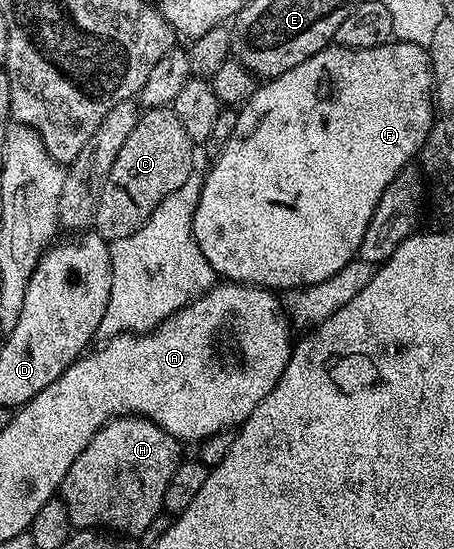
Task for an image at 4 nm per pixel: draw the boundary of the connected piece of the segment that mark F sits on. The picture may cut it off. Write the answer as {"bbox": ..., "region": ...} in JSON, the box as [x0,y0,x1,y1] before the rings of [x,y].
{"bbox":[194,39,436,290],"region":[[[395,39],[375,48],[331,46],[312,54],[312,58],[300,62],[300,66],[292,66],[292,70],[267,79],[254,91],[249,102],[241,105],[232,138],[221,145],[219,152],[222,153],[219,154],[214,169],[205,173],[200,202],[194,215],[194,237],[200,246],[200,254],[208,258],[212,270],[223,281],[249,284],[255,288],[297,290],[308,284],[324,282],[324,278],[332,278],[336,270],[344,270],[344,266],[348,266],[348,262],[359,255],[360,242],[364,242],[364,230],[368,230],[368,222],[372,222],[372,214],[384,190],[388,190],[388,186],[401,174],[402,169],[413,161],[410,159],[413,156],[415,159],[421,153],[435,119],[436,101],[430,53],[425,47],[412,42]]]}

